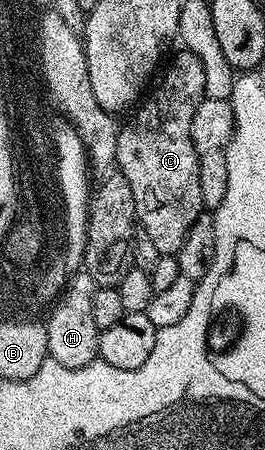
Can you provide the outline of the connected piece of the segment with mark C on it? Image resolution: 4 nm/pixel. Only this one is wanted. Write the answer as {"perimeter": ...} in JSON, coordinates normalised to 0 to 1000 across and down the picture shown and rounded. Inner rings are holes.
{"perimeter":[[[675,109],[638,131],[626,133],[630,151],[623,140],[592,173],[566,187],[562,200],[536,213],[532,227],[491,249],[494,267],[453,280],[434,342],[445,387],[464,389],[502,418],[502,456],[521,502],[562,518],[562,536],[592,544],[604,567],[660,567],[675,560],[728,491],[743,491],[770,467],[751,391],[755,338],[736,333],[721,289],[728,251],[743,251],[743,233],[774,218],[774,153],[758,153],[758,136],[743,136],[736,120],[702,109]]]}

